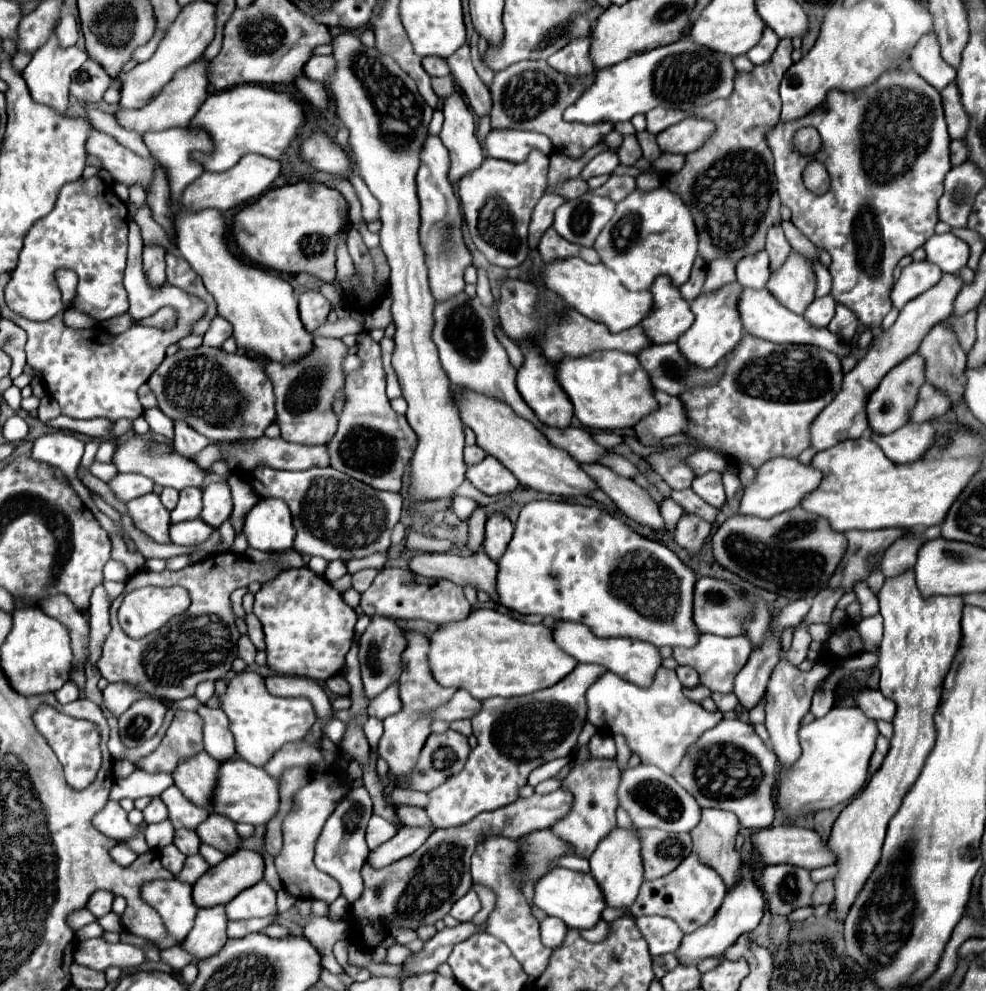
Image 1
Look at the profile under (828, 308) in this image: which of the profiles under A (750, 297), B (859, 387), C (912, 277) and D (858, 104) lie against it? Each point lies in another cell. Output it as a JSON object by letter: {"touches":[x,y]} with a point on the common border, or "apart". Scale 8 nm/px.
{"A":{"touches":[811,325]},"B":"apart","C":"apart","D":{"touches":[833,298]}}

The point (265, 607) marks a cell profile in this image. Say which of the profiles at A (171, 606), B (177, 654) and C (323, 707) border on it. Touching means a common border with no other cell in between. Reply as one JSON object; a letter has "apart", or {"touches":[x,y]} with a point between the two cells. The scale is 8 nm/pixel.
{"A":"apart","B":{"touches":[273,578]},"C":{"touches":[299,676]}}

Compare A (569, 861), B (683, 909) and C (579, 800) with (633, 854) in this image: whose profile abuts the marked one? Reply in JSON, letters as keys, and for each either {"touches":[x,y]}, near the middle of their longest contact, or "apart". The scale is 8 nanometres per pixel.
{"A":{"touches":[589,866]},"B":{"touches":[637,895]},"C":{"touches":[601,840]}}

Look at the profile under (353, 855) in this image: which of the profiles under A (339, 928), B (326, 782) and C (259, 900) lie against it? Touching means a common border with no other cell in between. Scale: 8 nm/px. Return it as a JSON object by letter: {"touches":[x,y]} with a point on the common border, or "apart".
{"A":"apart","B":{"touches":[316,842]},"C":"apart"}

